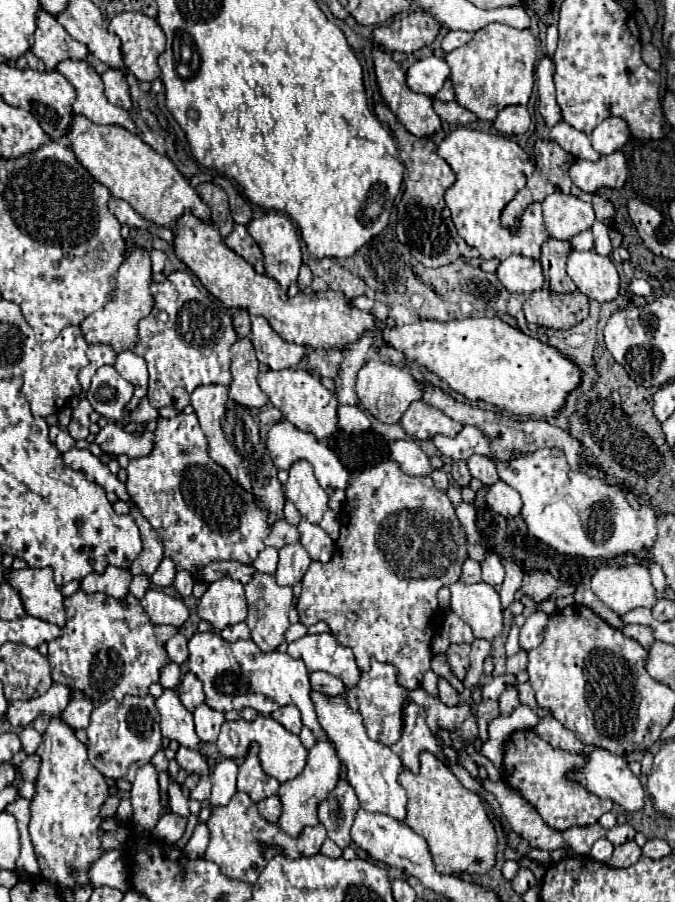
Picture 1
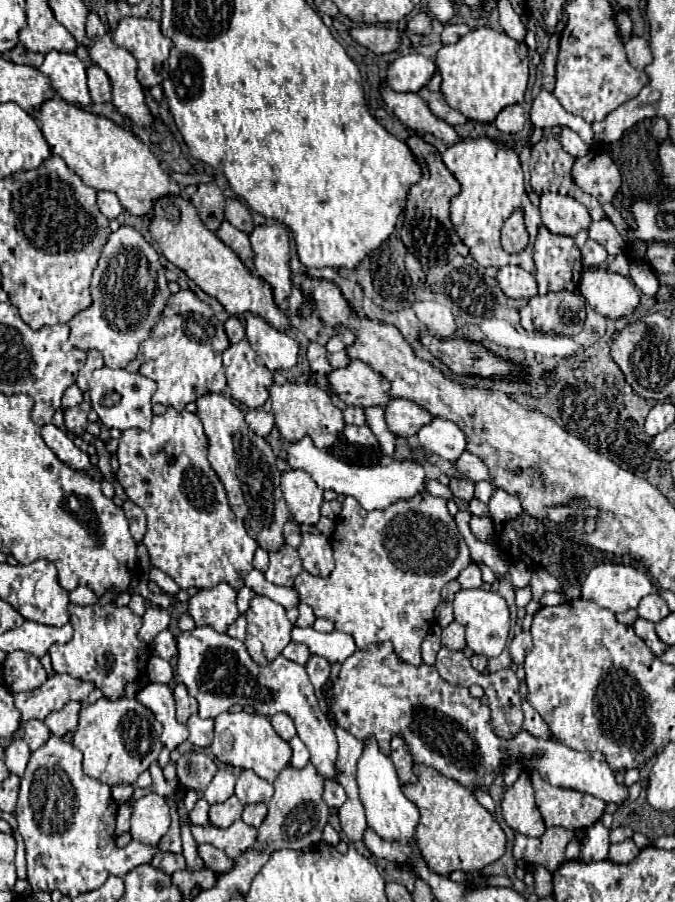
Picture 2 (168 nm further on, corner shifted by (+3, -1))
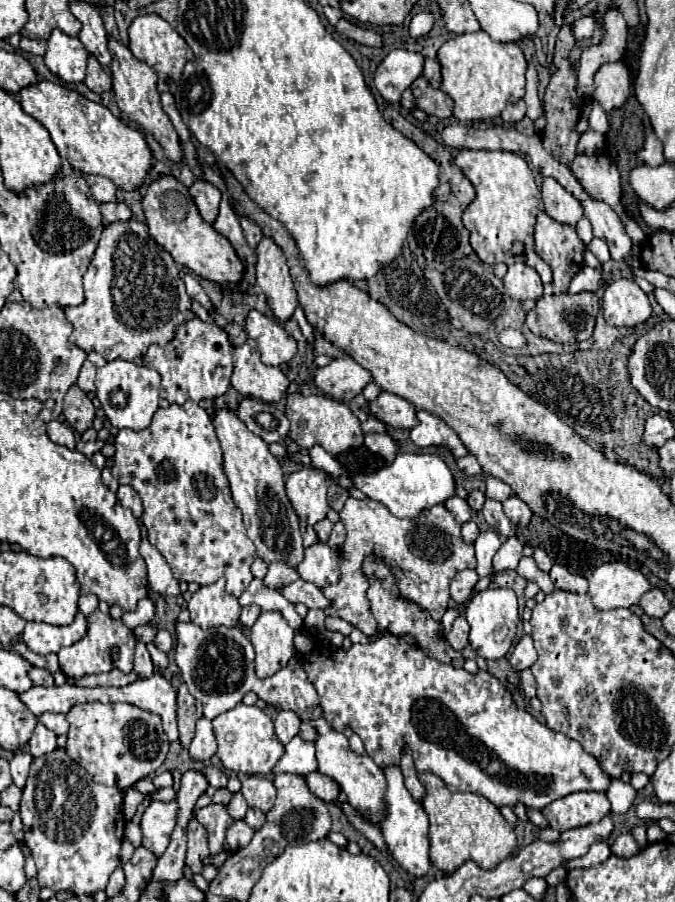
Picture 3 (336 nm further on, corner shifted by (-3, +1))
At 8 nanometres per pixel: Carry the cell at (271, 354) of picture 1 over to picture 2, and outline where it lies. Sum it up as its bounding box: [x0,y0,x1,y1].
[245,315,299,371]

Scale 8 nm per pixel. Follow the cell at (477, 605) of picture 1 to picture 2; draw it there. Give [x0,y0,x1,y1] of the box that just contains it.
[453,589,509,659]

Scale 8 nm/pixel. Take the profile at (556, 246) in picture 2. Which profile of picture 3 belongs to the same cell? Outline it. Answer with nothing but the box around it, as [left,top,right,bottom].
[535,213,585,293]

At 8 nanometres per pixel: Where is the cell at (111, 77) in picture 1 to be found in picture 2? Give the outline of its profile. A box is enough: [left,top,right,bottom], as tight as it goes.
[87,65,111,103]

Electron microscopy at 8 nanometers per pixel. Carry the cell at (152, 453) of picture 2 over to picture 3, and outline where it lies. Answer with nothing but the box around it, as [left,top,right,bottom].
[111,401,257,597]

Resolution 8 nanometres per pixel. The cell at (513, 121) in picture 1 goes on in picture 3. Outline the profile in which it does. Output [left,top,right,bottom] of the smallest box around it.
[501,101,525,123]

